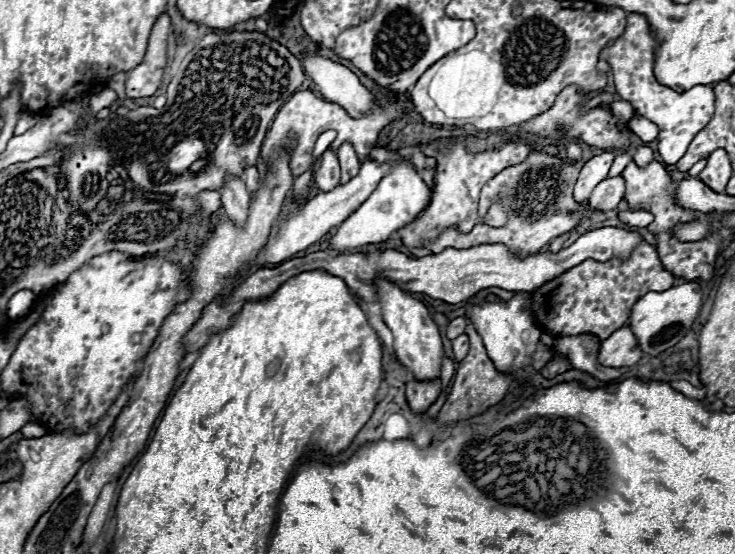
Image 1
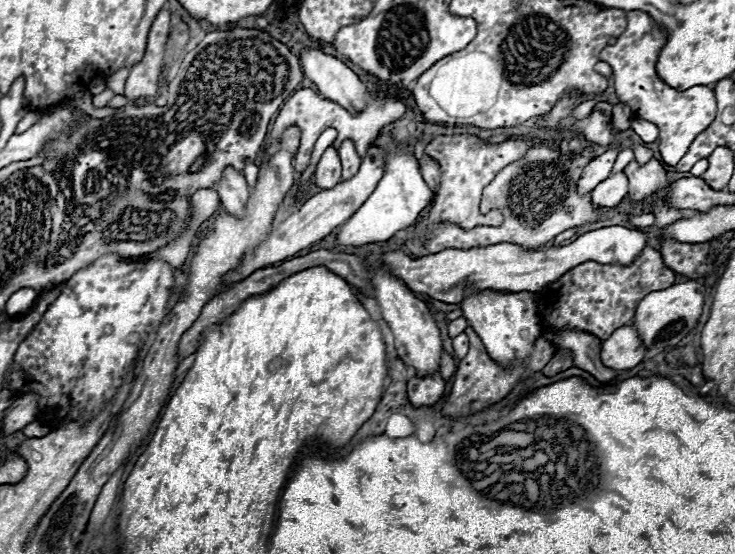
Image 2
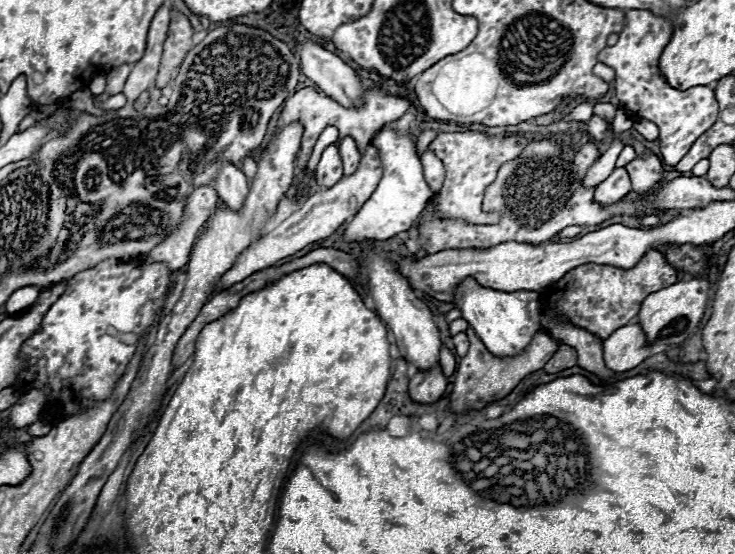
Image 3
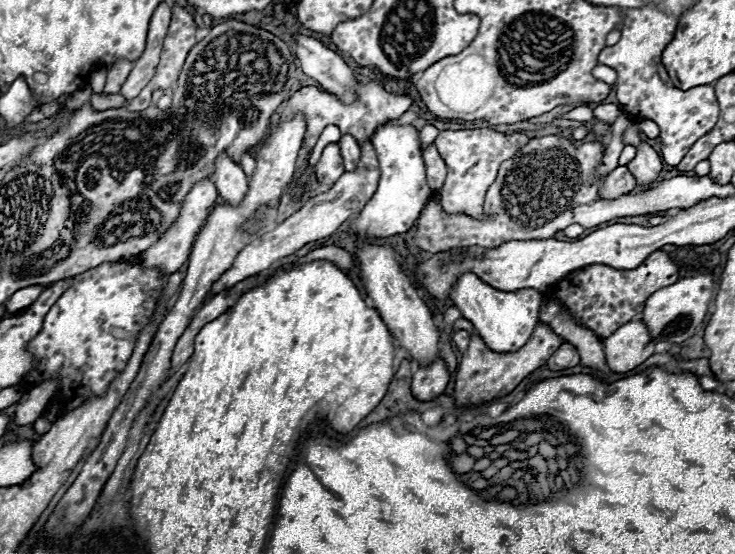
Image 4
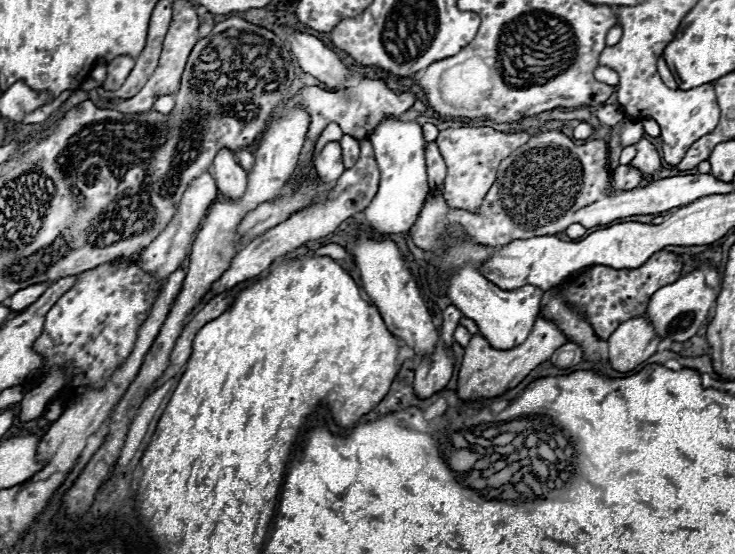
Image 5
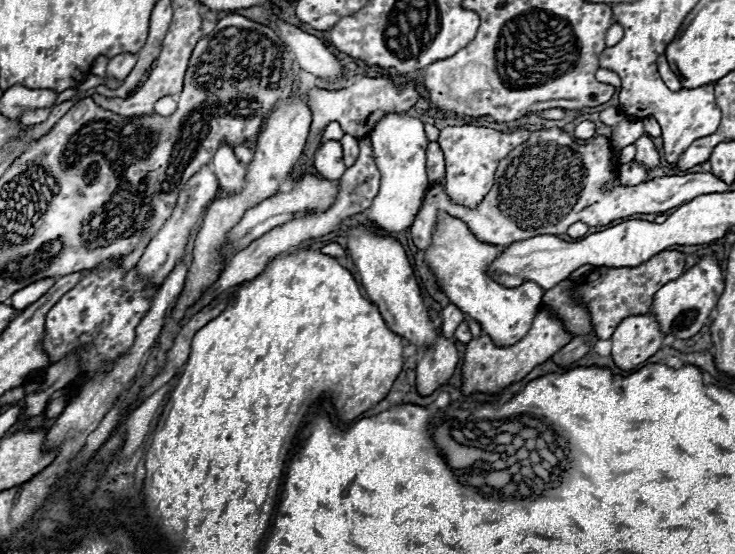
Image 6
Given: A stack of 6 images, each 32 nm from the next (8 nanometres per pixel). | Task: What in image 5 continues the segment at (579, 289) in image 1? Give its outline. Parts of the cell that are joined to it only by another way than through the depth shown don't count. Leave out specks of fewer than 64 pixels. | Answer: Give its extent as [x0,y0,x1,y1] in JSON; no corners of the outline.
[562,250,684,340]

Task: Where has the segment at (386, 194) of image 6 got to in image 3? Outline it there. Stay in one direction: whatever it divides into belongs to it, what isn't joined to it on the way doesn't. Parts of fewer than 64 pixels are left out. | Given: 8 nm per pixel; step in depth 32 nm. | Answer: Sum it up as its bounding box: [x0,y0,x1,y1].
[344,128,434,242]

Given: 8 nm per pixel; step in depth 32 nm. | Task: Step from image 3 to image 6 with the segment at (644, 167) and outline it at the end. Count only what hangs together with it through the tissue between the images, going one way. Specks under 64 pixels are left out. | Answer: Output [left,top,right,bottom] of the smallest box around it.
[634,134,660,170]

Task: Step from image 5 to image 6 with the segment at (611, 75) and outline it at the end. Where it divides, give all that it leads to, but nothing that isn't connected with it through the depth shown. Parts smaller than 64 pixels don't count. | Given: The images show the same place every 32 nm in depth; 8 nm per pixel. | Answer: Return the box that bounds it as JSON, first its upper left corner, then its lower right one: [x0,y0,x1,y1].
[595,69,621,88]

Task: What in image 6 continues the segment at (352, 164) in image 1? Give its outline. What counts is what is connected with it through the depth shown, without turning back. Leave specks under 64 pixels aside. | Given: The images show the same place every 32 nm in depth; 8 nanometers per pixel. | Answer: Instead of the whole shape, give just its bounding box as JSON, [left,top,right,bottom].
[340,134,358,166]

